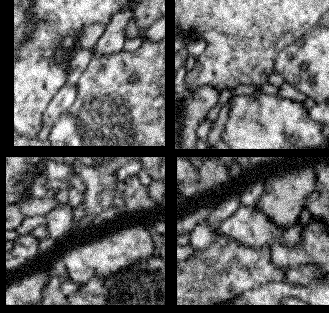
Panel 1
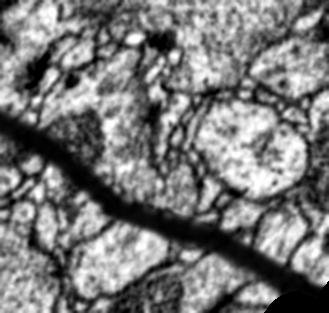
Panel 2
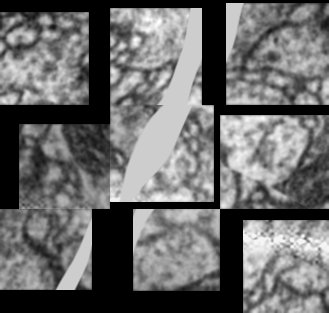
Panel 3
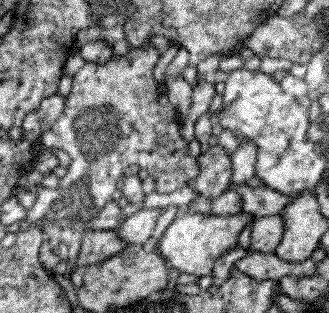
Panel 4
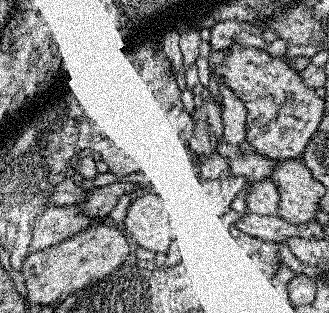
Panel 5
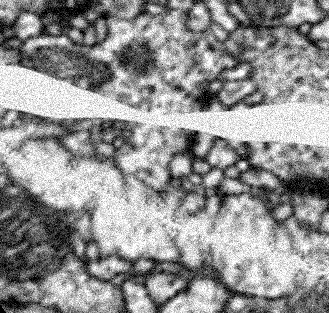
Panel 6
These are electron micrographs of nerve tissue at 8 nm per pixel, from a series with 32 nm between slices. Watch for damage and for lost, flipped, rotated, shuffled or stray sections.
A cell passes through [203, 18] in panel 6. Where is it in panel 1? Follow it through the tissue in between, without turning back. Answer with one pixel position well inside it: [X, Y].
[112, 42]

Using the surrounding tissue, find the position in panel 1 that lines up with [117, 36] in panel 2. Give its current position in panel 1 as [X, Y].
[142, 29]

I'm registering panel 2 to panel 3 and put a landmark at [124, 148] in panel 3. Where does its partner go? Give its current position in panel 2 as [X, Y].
[123, 183]

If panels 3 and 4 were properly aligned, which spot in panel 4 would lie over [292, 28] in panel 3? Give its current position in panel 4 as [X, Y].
[286, 18]

